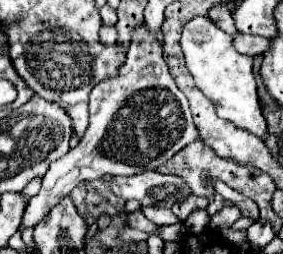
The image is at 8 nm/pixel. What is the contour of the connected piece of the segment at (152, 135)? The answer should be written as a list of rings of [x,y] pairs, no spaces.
[[[140,26],[132,34],[132,44],[124,64],[118,68],[118,76],[98,82],[90,92],[90,126],[76,148],[70,148],[64,158],[50,164],[40,192],[28,202],[18,232],[22,234],[26,228],[36,226],[84,180],[96,180],[106,174],[130,176],[144,170],[156,170],[196,140],[200,138],[198,128],[192,122],[188,100],[178,90],[166,66],[162,46],[144,26]]]

